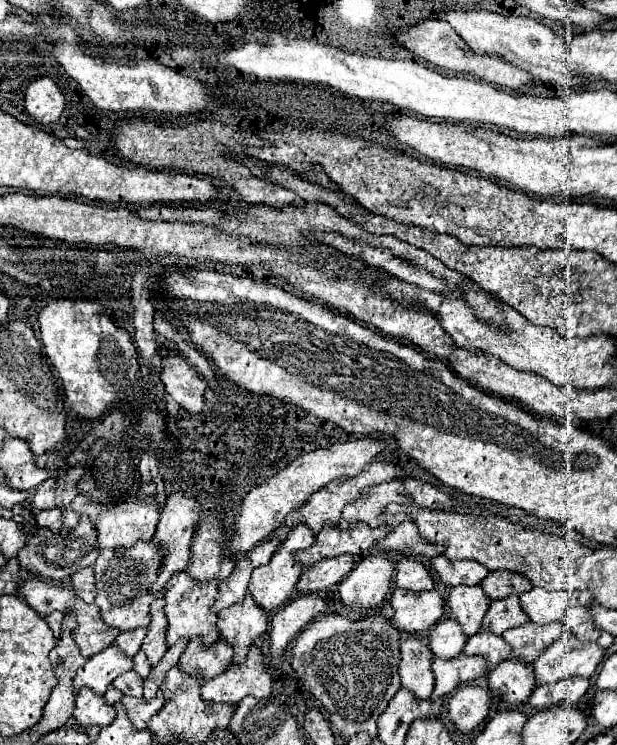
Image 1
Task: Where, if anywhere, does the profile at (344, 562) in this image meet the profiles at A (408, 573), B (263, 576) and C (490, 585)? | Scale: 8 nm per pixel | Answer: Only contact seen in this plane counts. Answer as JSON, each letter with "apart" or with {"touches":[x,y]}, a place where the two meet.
{"A":"apart","B":{"touches":[299,579]},"C":"apart"}

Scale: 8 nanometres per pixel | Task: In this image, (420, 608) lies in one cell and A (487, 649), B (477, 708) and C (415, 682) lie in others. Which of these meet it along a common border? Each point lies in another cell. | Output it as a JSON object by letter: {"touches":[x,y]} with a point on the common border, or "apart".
{"A":"apart","B":"apart","C":{"touches":[415,634]}}

